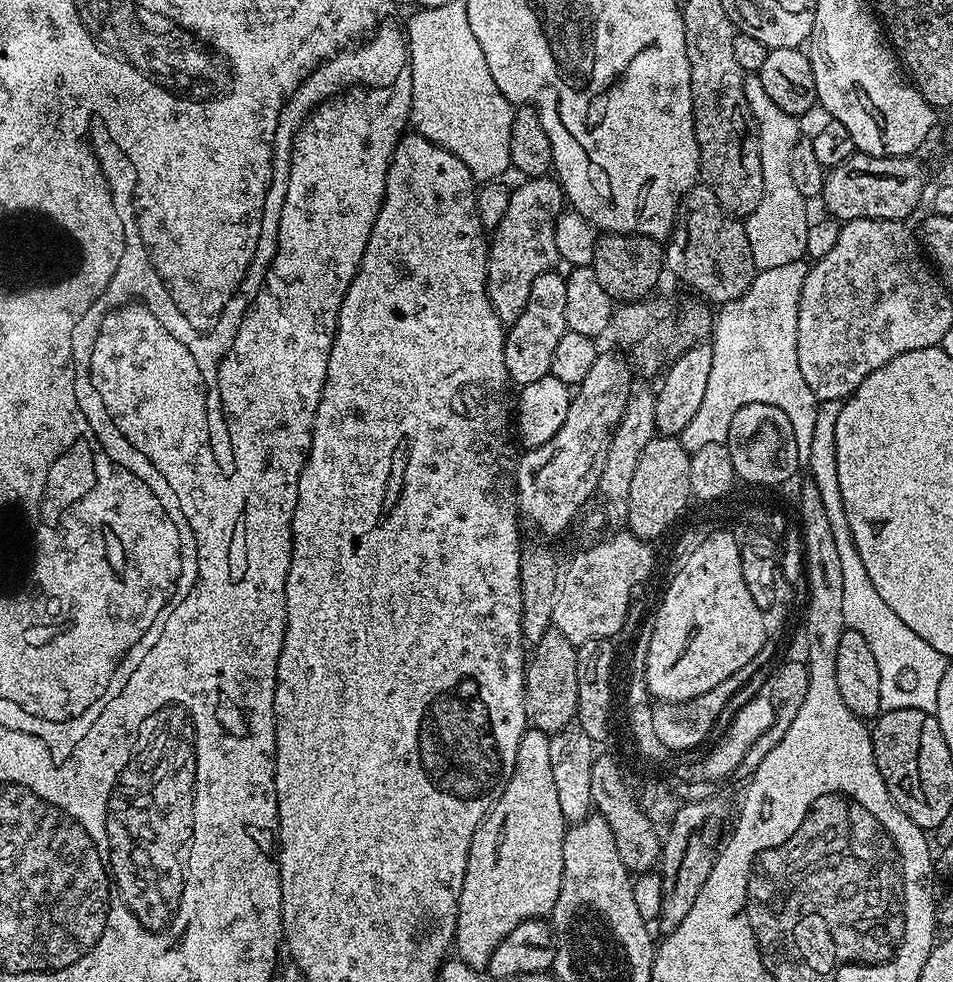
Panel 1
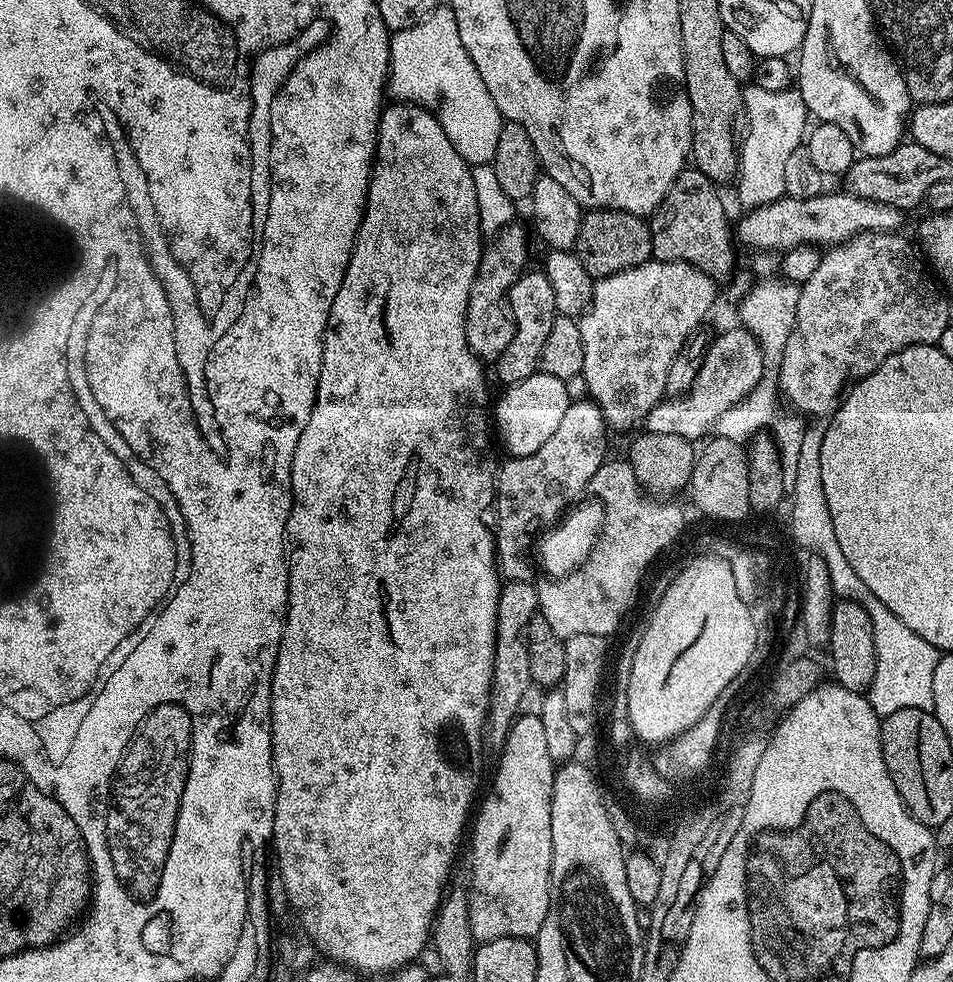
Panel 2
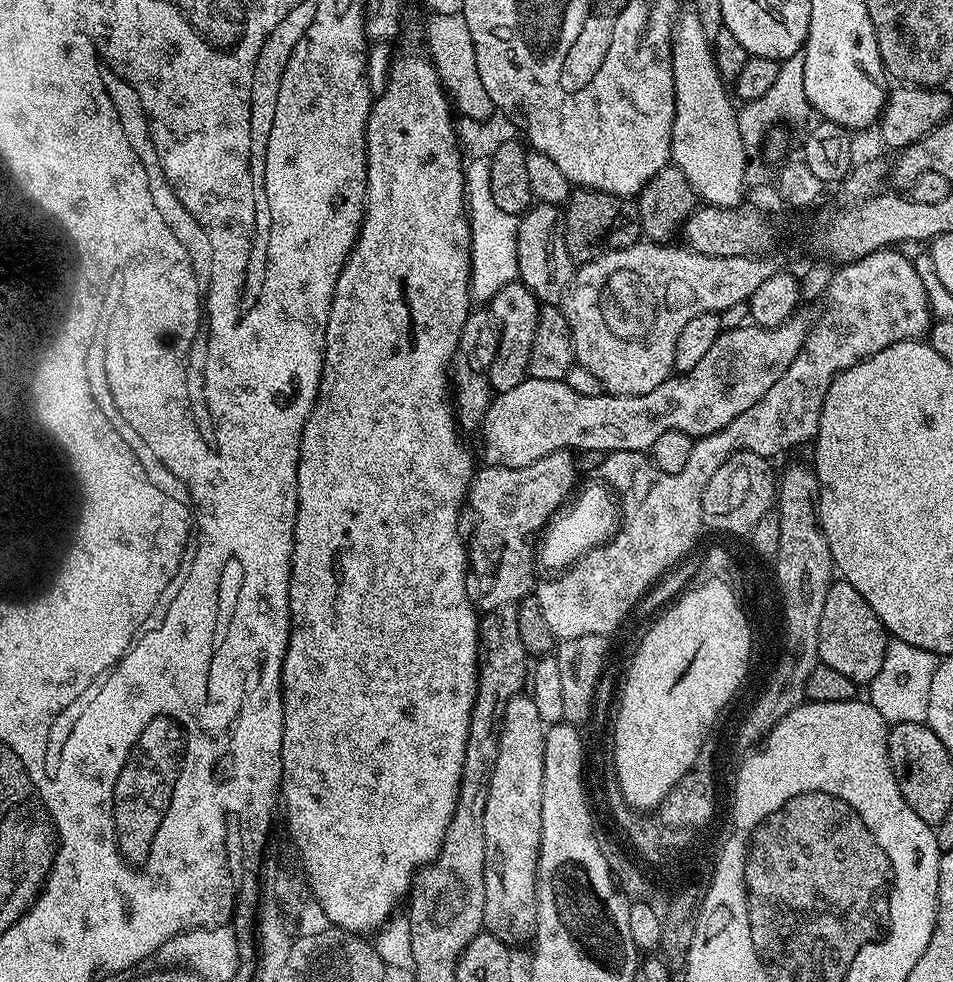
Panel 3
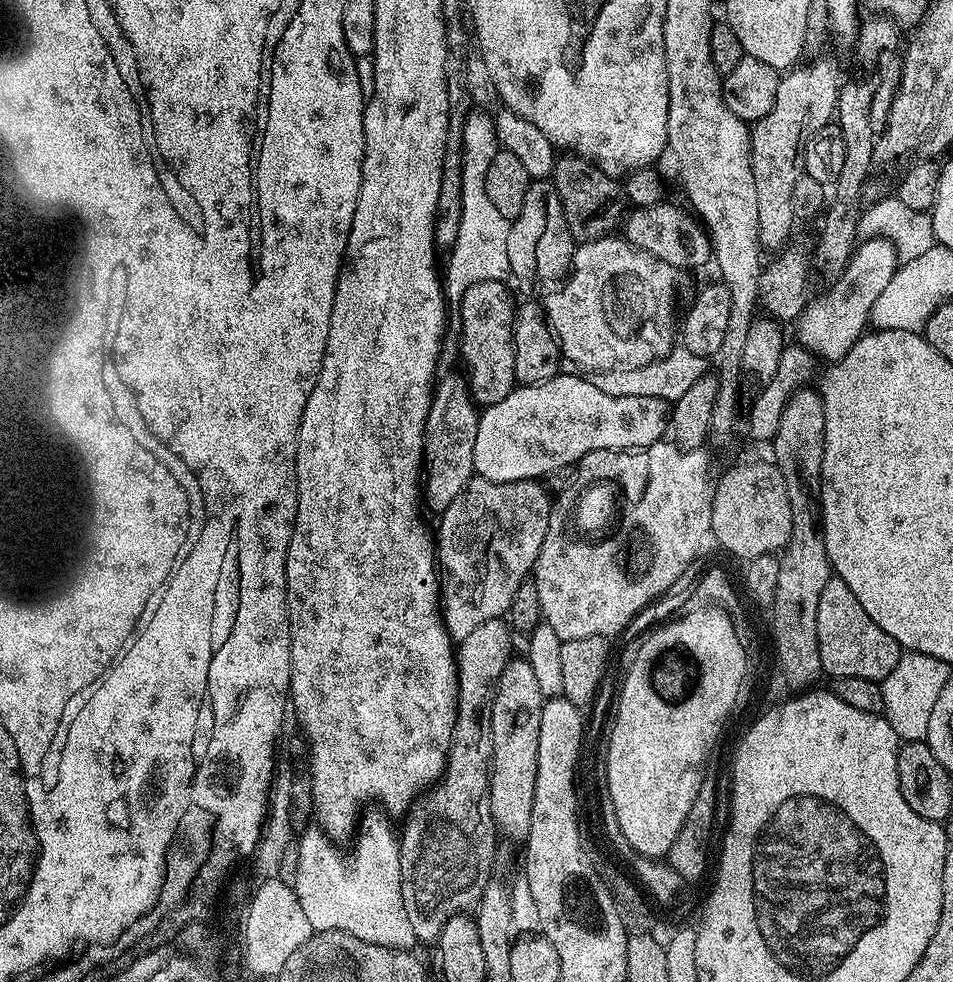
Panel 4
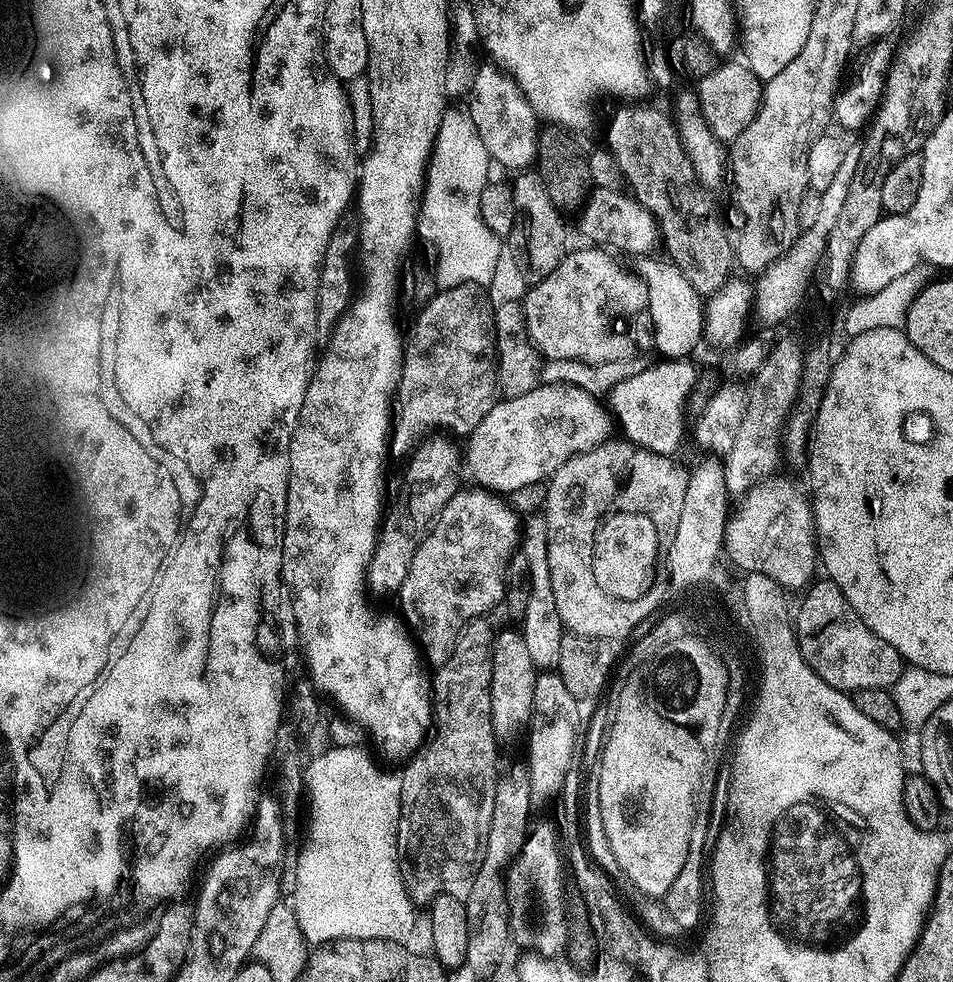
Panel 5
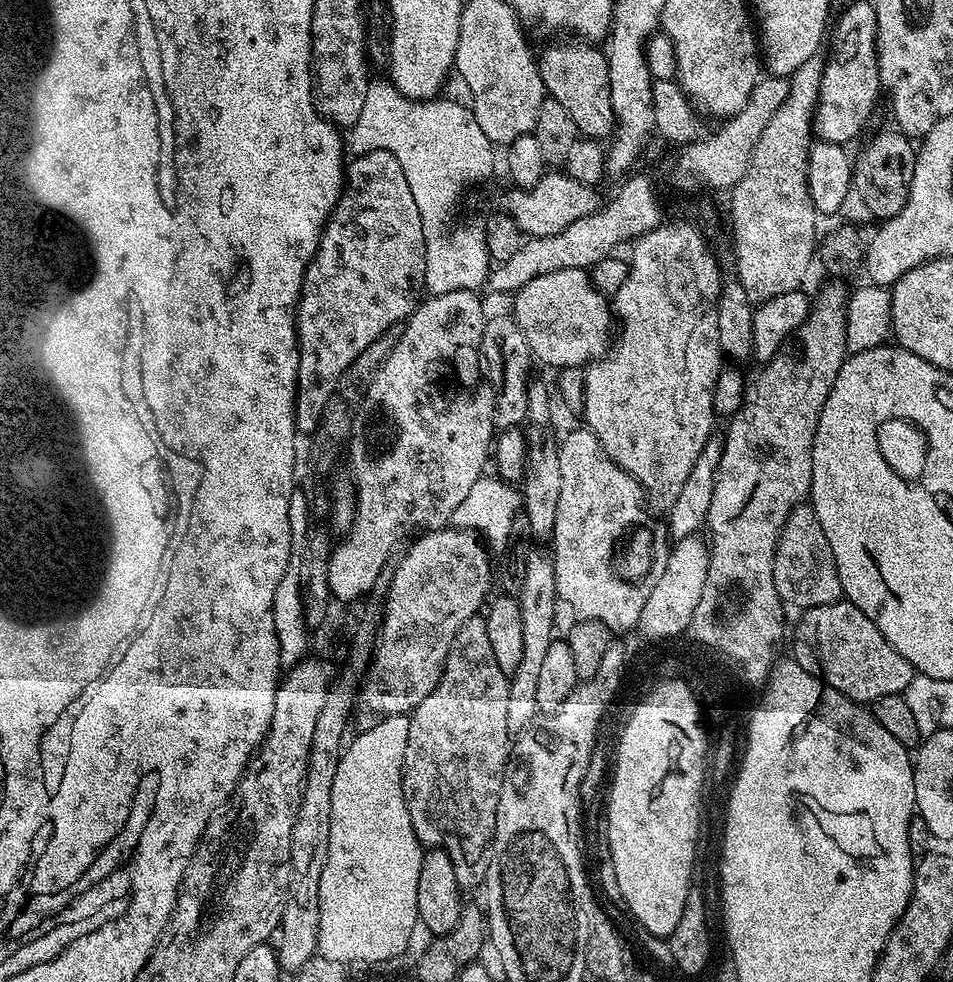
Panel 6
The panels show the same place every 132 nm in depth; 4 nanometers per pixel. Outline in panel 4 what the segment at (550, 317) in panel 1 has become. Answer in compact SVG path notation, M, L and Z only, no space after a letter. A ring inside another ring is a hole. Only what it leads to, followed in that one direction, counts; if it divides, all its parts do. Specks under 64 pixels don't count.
M503 280L482 281L470 286L462 294L458 305L460 311L460 346L459 359L468 367L466 379L468 389L477 405L487 406L502 402L506 394L517 387L514 374L514 318L518 307L517 301L512 301L512 292Z

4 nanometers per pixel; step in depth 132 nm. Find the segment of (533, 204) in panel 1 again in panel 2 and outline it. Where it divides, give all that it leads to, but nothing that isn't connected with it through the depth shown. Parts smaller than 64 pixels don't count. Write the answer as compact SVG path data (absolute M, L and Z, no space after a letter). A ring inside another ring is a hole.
M512 222L495 233L492 245L485 247L480 254L480 265L476 271L474 282L470 286L464 329L466 342L470 350L482 362L494 362L510 346L510 338L514 338L514 326L506 307L508 291L514 282L529 267L528 264L528 232L519 222Z

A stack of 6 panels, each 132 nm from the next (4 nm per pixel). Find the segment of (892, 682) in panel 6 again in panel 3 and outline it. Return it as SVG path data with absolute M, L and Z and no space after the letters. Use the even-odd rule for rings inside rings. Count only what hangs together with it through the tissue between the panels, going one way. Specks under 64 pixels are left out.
M843 578L833 579L828 587L826 603L822 605L822 618L818 622L818 654L819 663L830 666L830 670L838 670L838 674L846 674L858 686L867 686L882 670L882 658L888 649L889 633L883 622L870 610L866 598L850 586Z

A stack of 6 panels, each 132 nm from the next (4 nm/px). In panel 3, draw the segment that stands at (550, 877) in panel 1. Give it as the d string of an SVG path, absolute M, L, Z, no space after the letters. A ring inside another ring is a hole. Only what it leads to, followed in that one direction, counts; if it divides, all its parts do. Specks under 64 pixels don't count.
M521 694L504 704L504 717L500 720L498 758L490 774L486 794L486 814L482 814L482 830L486 834L486 902L484 928L506 945L524 944L536 935L536 871L542 838L542 778L544 777L544 733L546 725L538 715L531 695Z

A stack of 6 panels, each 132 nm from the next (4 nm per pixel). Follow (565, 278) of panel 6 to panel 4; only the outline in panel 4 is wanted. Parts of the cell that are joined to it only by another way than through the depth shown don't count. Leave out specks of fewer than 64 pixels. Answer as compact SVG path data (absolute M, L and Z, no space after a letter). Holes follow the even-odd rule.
M609 234L601 240L579 245L572 253L572 267L562 287L553 291L547 297L549 300L543 301L544 314L559 343L563 359L573 360L580 368L588 368L589 373L646 366L662 359L674 347L672 295L676 292L678 269L673 264L639 252L625 239L616 238Z

